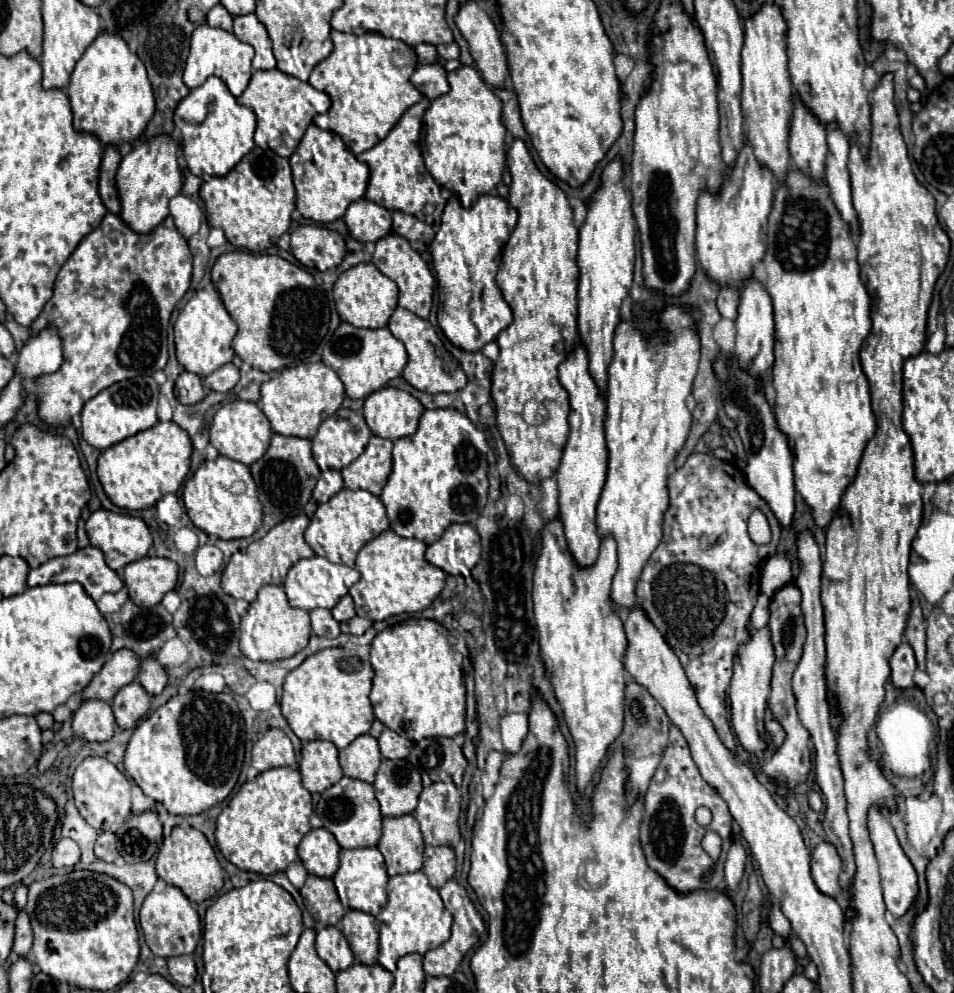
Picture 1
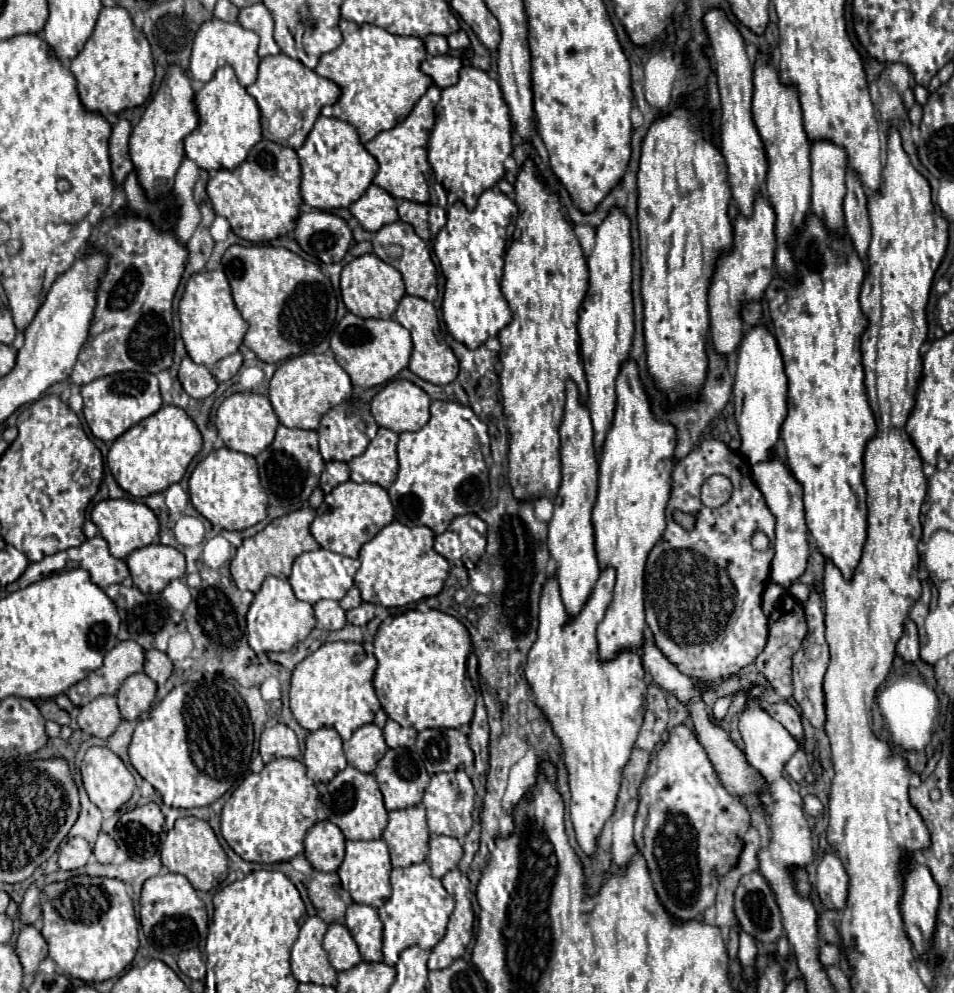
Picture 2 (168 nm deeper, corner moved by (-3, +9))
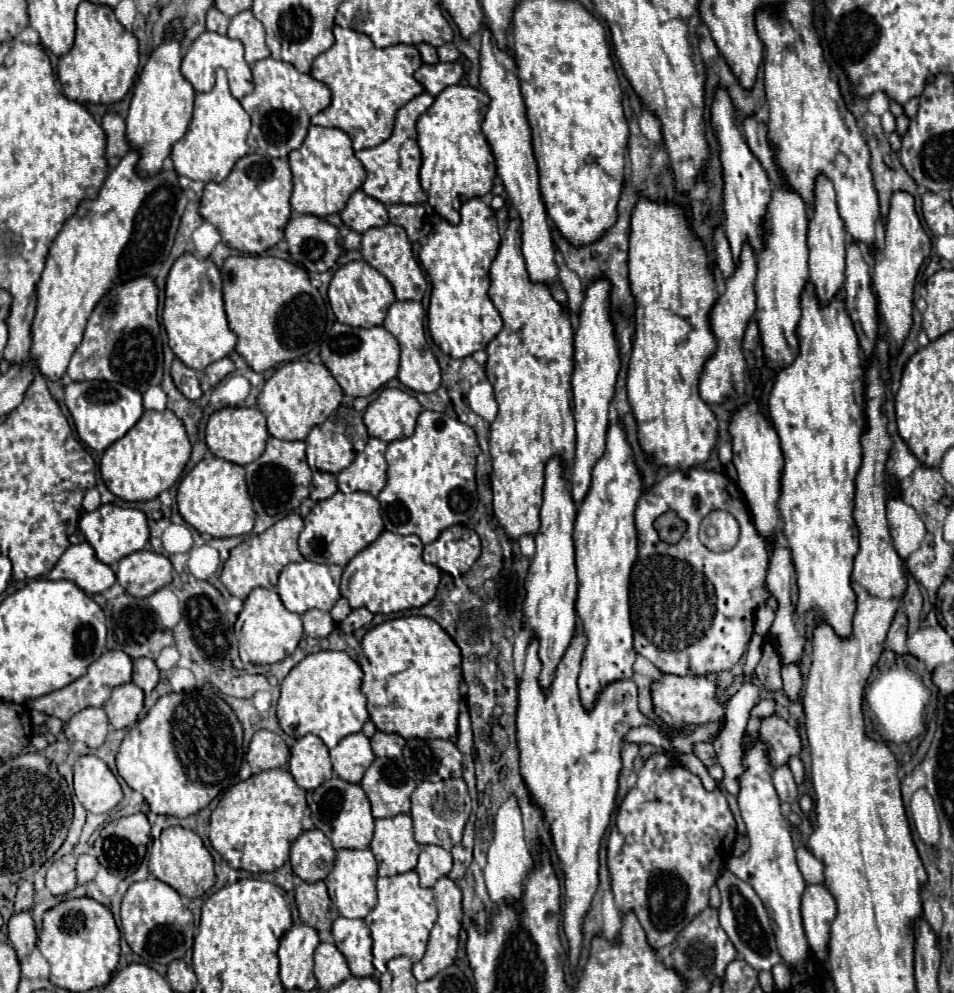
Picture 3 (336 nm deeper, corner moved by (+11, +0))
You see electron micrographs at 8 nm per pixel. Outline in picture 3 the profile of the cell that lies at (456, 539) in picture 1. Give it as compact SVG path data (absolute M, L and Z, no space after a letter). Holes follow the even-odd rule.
M453 526L453 528L447 528L445 532L441 532L441 536L435 542L425 546L423 560L427 564L437 566L443 572L461 576L473 566L473 562L479 558L479 554L481 554L481 542L479 542L479 536L475 534L475 530L471 530L467 526Z

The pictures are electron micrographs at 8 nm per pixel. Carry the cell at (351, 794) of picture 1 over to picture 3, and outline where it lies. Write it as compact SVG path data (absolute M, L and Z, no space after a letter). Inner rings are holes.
M331 778L325 784L321 784L311 794L313 800L313 824L317 830L321 830L333 844L335 850L341 848L367 848L373 838L373 814L371 804L359 784L345 782L341 778Z

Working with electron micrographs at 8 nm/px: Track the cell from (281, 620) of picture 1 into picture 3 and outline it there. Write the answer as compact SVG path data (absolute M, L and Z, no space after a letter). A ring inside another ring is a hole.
M255 588L243 602L243 610L237 616L235 636L239 640L239 656L243 662L253 664L281 662L285 656L293 654L299 640L303 638L301 616L289 612L281 604L281 598L273 588Z

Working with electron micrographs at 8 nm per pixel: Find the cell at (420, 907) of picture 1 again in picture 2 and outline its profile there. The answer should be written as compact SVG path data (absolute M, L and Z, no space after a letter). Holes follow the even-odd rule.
M417 863L405 869L393 869L391 873L391 899L379 909L379 919L383 923L383 955L387 965L395 965L403 949L419 945L423 949L433 949L445 935L449 915L453 913L455 901L441 885L441 879L431 875L429 865Z

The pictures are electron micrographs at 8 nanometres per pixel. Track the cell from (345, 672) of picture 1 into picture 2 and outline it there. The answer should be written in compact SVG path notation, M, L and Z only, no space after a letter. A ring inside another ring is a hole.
M335 641L321 645L315 653L305 657L293 671L291 677L291 713L297 723L315 731L321 727L333 727L347 741L355 729L373 721L379 699L373 689L373 673L377 669L377 659L367 645Z

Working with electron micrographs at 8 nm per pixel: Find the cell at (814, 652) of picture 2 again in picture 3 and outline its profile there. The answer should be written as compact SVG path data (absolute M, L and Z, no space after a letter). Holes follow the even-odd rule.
M793 662L783 666L783 690L791 702L797 702L801 698L801 688L803 688L801 664Z

